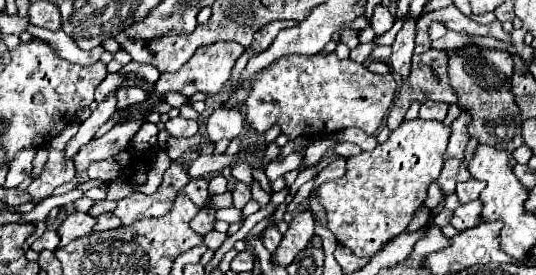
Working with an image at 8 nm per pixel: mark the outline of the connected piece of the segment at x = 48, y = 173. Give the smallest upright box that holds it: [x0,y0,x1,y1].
[28,121,78,203]

